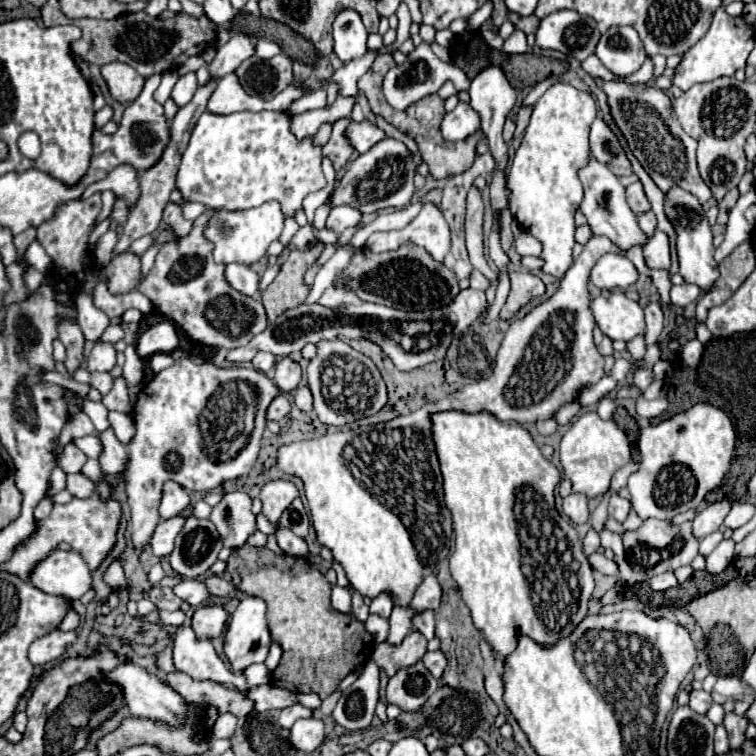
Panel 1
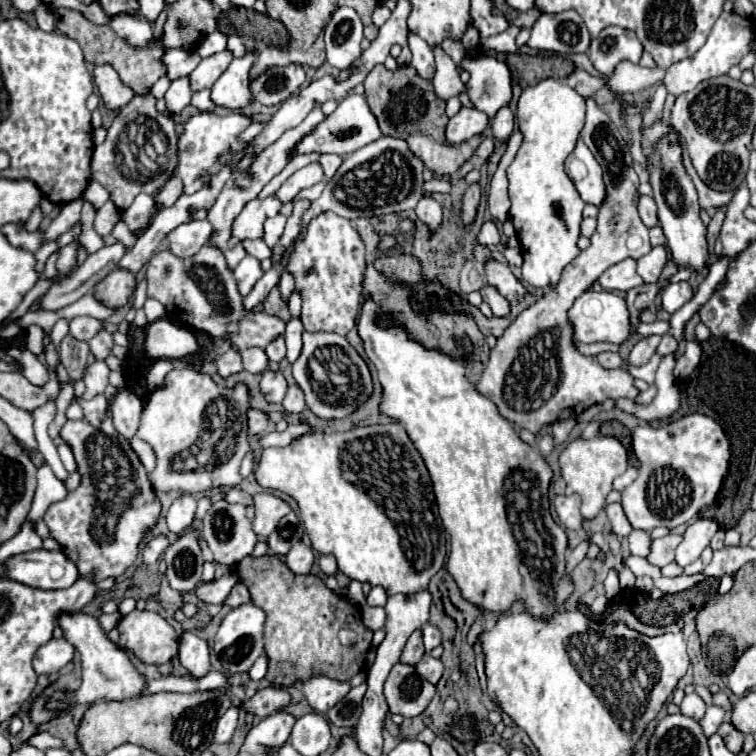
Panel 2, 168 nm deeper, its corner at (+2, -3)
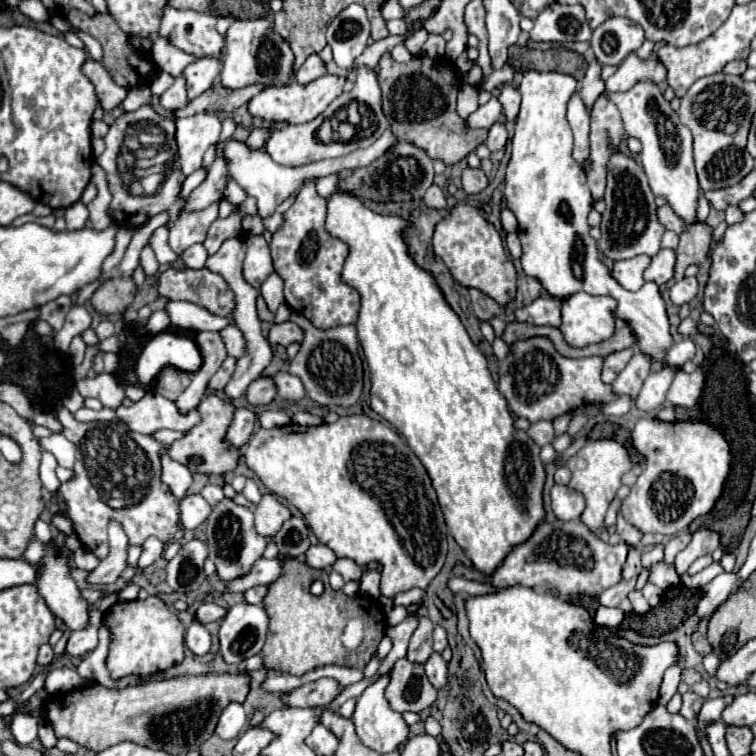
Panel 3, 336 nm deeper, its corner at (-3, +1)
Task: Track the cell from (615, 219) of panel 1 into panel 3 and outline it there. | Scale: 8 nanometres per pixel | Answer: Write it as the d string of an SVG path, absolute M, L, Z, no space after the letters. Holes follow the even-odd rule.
M576 91L572 95L572 99L568 101L568 115L566 115L572 131L574 131L574 159L582 165L588 167L588 131L590 131L590 117L588 117L588 109L580 97L580 93Z

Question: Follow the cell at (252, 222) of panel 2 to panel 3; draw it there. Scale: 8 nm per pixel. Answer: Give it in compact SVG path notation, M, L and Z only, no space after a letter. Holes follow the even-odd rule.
M388 127L384 131L384 135L374 141L370 147L366 149L358 149L354 153L348 153L344 157L336 157L336 159L324 159L324 161L316 161L316 163L308 163L308 165L302 165L302 167L284 167L276 161L272 161L272 157L264 151L254 151L250 149L246 143L242 141L236 141L236 139L228 139L222 143L222 157L226 161L226 169L228 169L228 175L238 181L238 185L252 197L256 197L258 201L258 215L260 217L268 217L274 213L276 205L280 205L284 199L288 199L290 195L294 195L304 181L308 179L318 179L318 177L324 177L324 175L330 175L330 173L338 173L338 171L344 171L344 169L356 169L356 167L368 167L368 163L376 161L380 155L384 155L384 151L390 151L394 145L398 143L398 139L394 137L392 129Z

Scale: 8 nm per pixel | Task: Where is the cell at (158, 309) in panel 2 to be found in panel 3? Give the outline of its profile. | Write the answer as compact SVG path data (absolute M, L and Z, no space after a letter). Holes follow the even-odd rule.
M170 301L166 305L166 311L172 319L172 325L180 329L192 329L192 331L220 331L230 325L228 317L220 317L216 313L210 313L208 309L186 303L186 301Z

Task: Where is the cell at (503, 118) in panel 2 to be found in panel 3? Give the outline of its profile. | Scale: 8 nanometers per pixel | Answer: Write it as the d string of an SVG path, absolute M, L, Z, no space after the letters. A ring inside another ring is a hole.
M504 85L502 91L500 91L500 95L498 95L498 101L504 107L504 115L508 119L516 119L518 109L520 109L520 91L514 89L512 85Z

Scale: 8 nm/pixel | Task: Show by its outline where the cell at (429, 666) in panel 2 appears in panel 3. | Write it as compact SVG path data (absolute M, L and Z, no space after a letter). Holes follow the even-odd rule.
M434 653L434 655L428 659L428 663L426 663L424 667L426 667L426 675L428 675L430 683L432 683L436 689L440 689L440 687L446 685L448 665L446 665L446 661L442 659L440 653Z

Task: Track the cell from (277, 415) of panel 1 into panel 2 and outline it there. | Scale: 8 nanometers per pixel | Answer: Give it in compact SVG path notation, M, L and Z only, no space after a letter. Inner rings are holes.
M251 409L247 413L249 417L249 435L257 435L257 433L263 433L267 423L269 423L269 415L261 409Z

